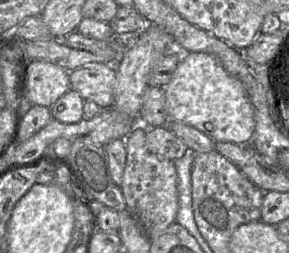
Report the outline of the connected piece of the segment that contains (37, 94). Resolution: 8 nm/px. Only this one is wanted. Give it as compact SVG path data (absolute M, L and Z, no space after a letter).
M30 61L23 70L21 89L33 105L50 108L71 89L69 72L50 62Z

